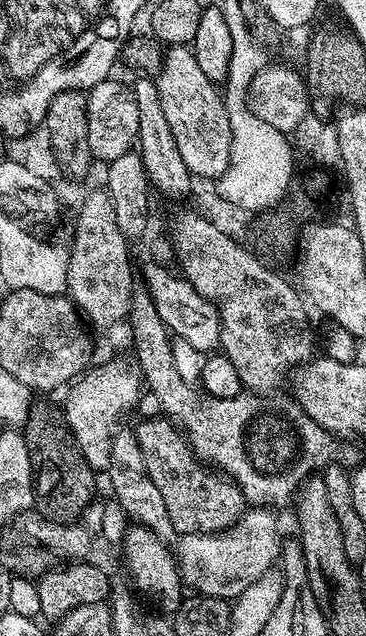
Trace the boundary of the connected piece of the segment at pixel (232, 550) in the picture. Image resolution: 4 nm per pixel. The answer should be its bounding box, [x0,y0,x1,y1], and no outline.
[173,506,281,599]

